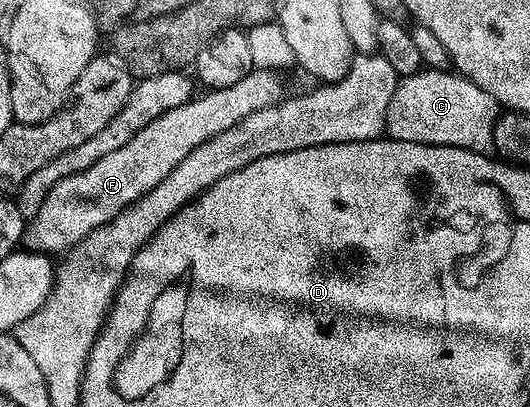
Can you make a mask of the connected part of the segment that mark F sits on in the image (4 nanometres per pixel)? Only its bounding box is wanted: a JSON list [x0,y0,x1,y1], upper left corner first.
[21,68,284,256]

